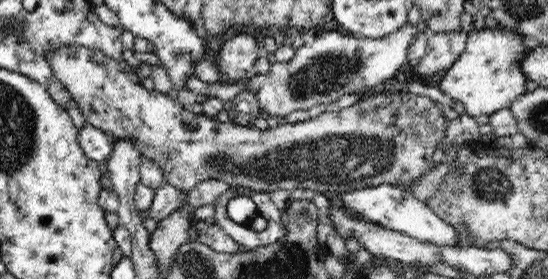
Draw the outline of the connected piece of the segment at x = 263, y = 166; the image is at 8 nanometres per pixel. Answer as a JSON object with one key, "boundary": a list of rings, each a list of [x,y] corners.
{"boundary":[[[79,45],[59,47],[49,53],[48,61],[57,79],[69,90],[73,101],[79,104],[88,124],[133,144],[143,158],[157,163],[169,185],[183,192],[209,179],[259,192],[311,189],[328,196],[340,196],[351,190],[382,184],[407,185],[407,181],[417,181],[417,177],[425,176],[435,167],[433,155],[447,131],[447,119],[435,101],[427,96],[397,91],[383,91],[365,97],[339,113],[323,113],[309,121],[287,122],[273,129],[249,129],[249,126],[215,121],[215,117],[205,117],[203,113],[195,115],[188,107],[180,105],[177,99],[133,82],[117,60],[107,57],[102,51]]]}

